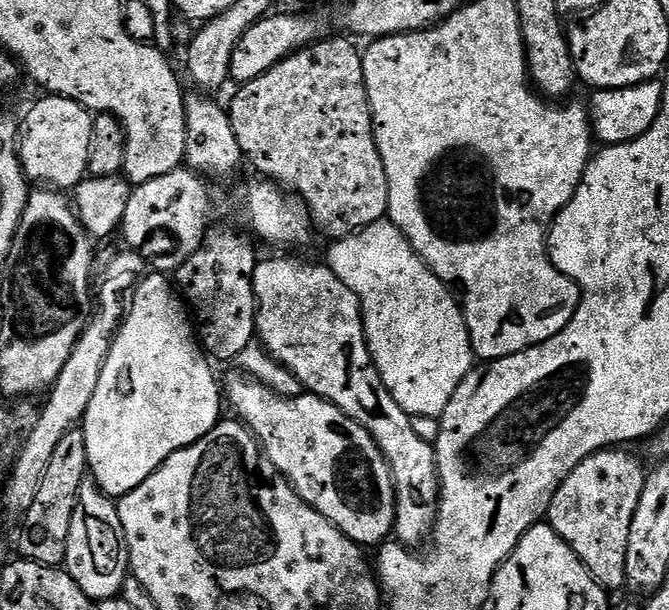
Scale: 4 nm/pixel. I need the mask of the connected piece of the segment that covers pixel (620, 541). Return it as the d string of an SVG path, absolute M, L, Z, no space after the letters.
M605 450L586 457L558 486L558 494L548 507L546 523L560 535L562 542L578 554L578 558L590 570L590 574L605 590L624 588L626 584L626 546L630 546L630 522L634 522L634 510L642 498L646 468L628 450Z

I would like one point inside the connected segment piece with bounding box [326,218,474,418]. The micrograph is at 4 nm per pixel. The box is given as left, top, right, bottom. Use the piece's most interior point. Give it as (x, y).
(417, 335)

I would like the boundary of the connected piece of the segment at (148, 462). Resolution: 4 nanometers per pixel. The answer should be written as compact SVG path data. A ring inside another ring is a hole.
M164 274L145 275L131 293L126 315L102 366L98 390L94 390L82 421L88 470L105 494L119 498L133 492L161 468L170 454L198 442L220 423L222 388L216 385L216 376L208 364L212 365L201 347L193 317L173 281Z

